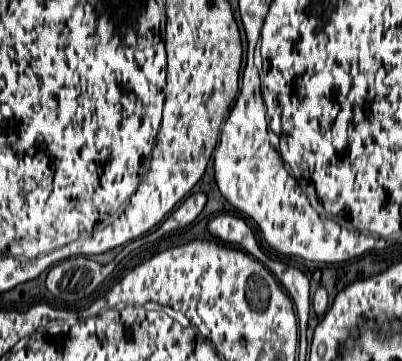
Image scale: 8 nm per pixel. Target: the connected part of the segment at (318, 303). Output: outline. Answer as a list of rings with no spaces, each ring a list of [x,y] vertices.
[[[319,287],[313,295],[313,309],[317,315],[325,315],[327,311],[327,291],[323,287]]]

